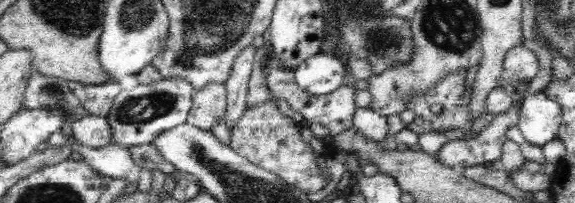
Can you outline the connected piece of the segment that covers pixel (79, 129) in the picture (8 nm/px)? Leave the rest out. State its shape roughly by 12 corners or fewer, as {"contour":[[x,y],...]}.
{"contour":[[88,114],[69,132],[93,149],[116,144],[107,117]]}

